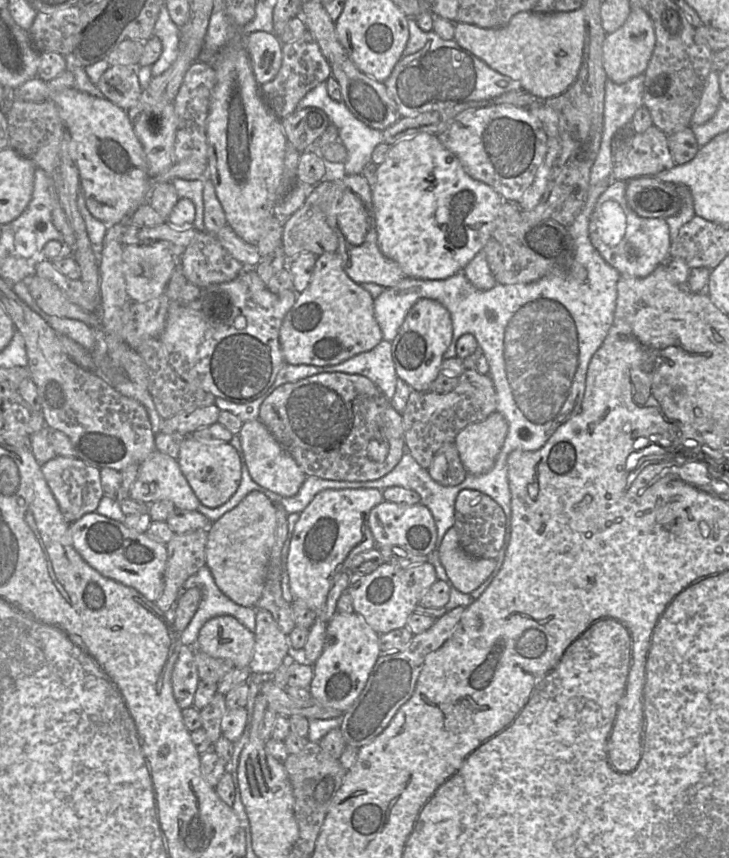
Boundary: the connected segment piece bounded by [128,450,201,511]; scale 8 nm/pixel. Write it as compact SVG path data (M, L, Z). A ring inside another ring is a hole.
M157 450L141 463L128 497L148 505L169 500L176 509L189 511L201 505L177 460Z

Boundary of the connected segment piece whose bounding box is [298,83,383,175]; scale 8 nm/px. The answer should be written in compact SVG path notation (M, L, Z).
M321 83L311 89L298 104L298 109L310 107L324 111L329 118L330 124L337 128L339 141L344 145L347 151L347 159L343 166L344 174L361 174L362 169L371 162L371 156L374 149L379 144L383 143L382 131L368 127L354 117L343 102L336 102L333 100L328 94L326 83Z

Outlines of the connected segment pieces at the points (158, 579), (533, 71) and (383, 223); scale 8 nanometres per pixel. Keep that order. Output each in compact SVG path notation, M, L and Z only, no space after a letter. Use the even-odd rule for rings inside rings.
M96 512L87 513L71 522L69 531L75 550L101 575L134 588L147 600L155 602L161 596L168 557L166 544Z
M582 8L556 13L523 11L515 14L504 26L482 28L468 23L455 23L453 40L483 60L493 70L518 81L521 89L540 100L557 96L565 92L577 77L585 44L586 21Z
M419 133L390 145L384 162L378 165L377 168L376 179L372 186L372 201L377 242L381 252L400 267L406 278L443 280L461 273L471 259L484 249L493 230L496 228L496 218L502 206L503 198L489 185L472 178L464 170L458 158L443 146L437 135Z

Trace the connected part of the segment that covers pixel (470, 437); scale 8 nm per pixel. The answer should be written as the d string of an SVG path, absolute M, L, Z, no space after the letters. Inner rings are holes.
M496 411L457 434L455 445L468 475L481 475L493 467L507 433L507 420Z

